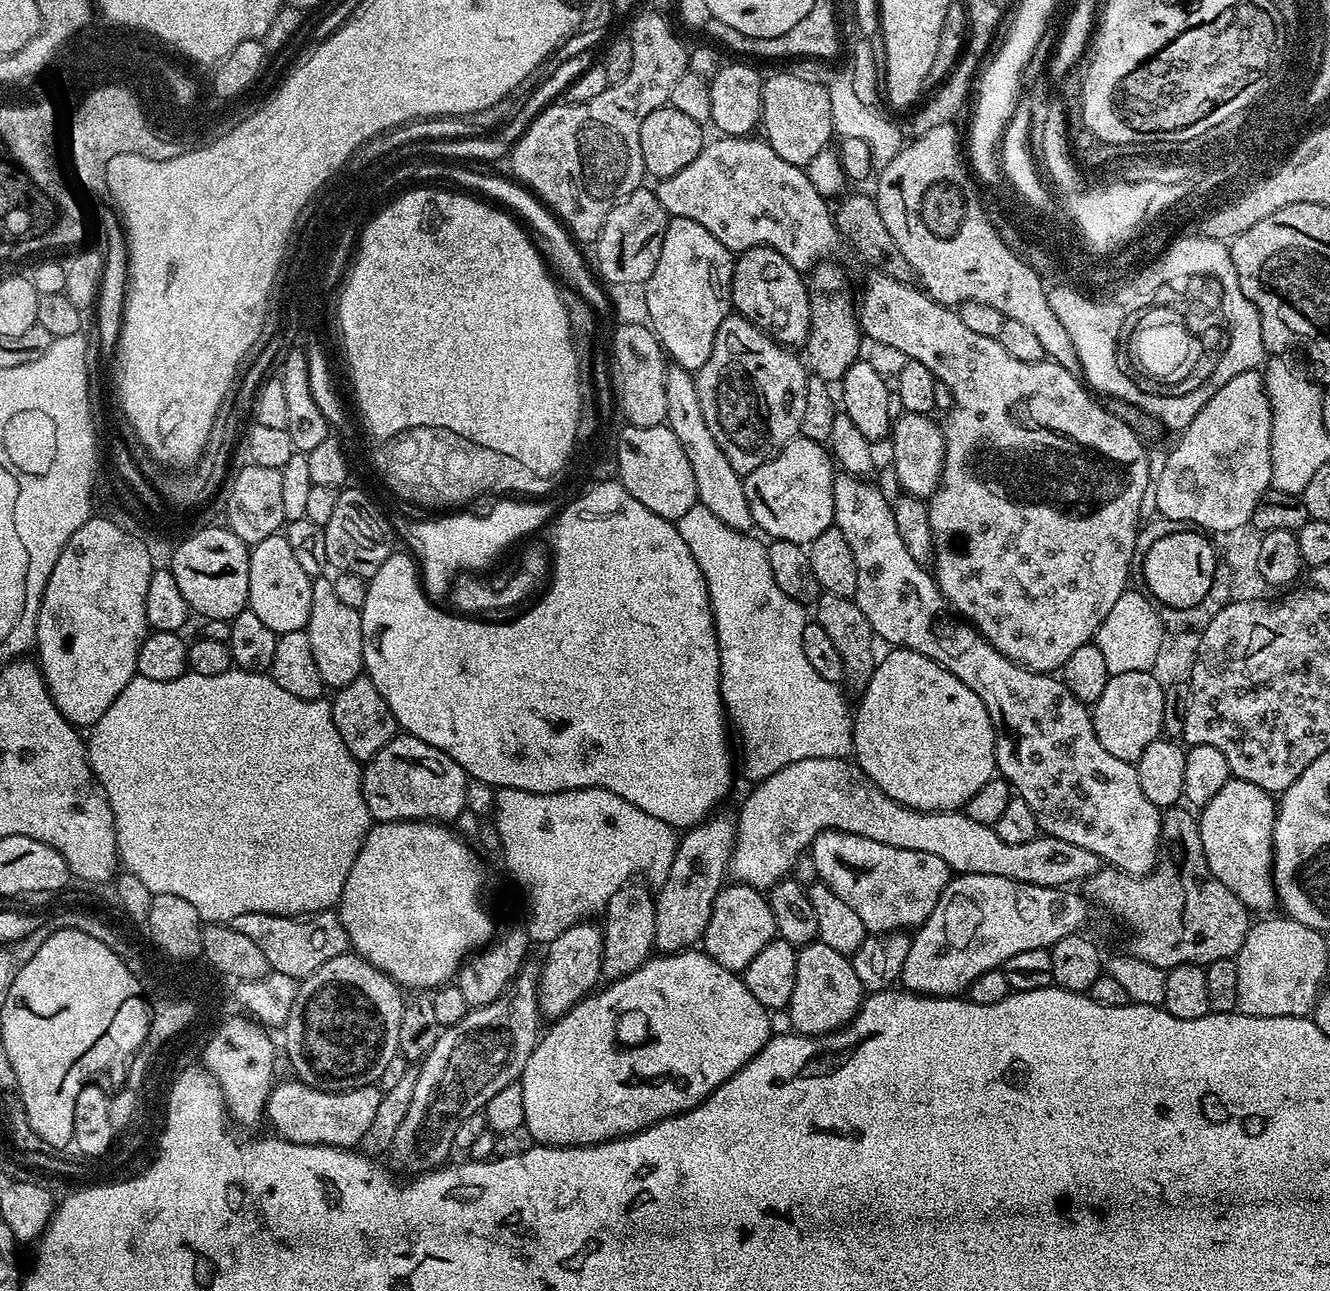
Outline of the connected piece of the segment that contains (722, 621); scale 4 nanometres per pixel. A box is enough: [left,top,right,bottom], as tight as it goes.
[674,502,853,782]

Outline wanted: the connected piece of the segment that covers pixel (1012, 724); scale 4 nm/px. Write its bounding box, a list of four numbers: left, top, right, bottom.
[834,475,1162,876]

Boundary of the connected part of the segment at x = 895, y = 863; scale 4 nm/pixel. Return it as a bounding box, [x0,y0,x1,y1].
[810,832,954,934]

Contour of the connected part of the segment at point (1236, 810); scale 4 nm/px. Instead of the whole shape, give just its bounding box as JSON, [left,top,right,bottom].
[1198,778,1278,914]

